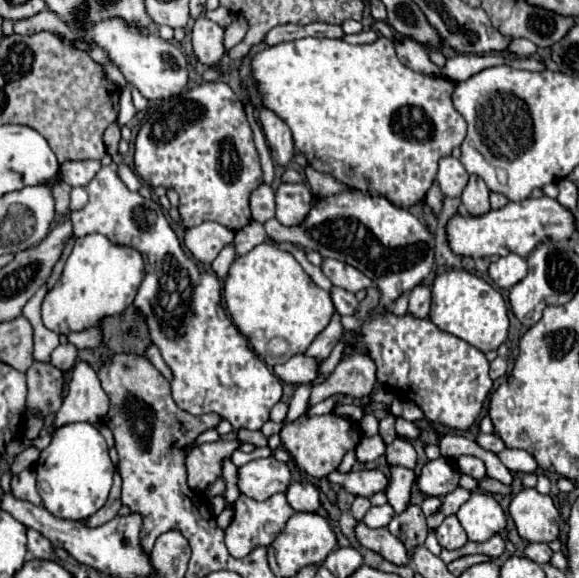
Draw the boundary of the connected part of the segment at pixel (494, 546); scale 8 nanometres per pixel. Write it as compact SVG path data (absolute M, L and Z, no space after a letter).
M497 534L493 538L489 538L487 542L481 542L481 544L475 544L475 542L469 542L465 548L461 548L461 556L463 554L487 554L487 556L495 556L499 558L505 550L505 540Z

